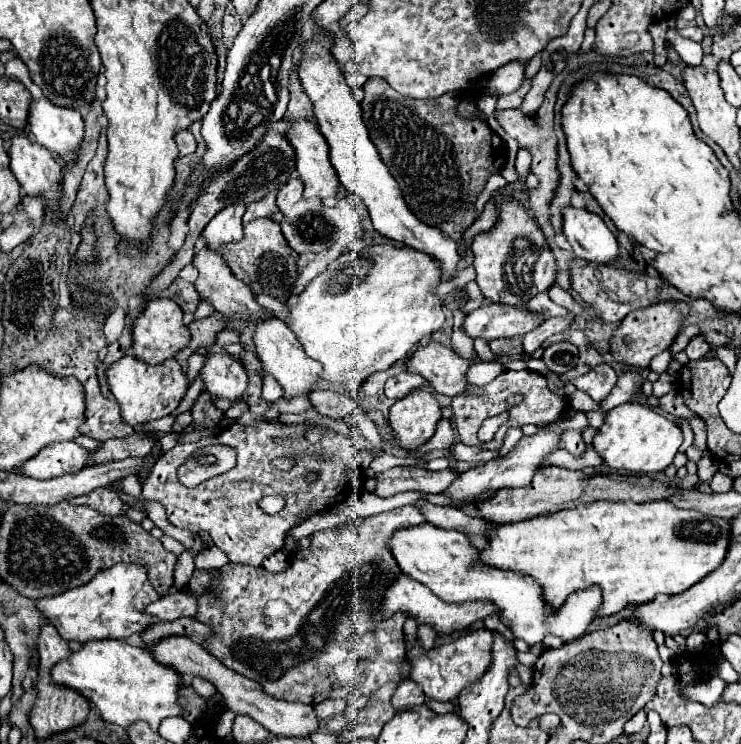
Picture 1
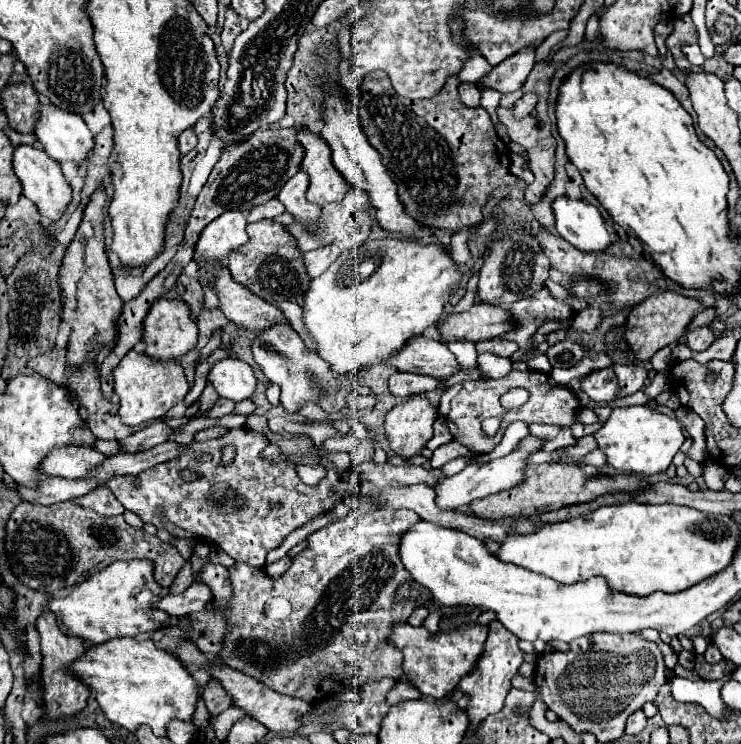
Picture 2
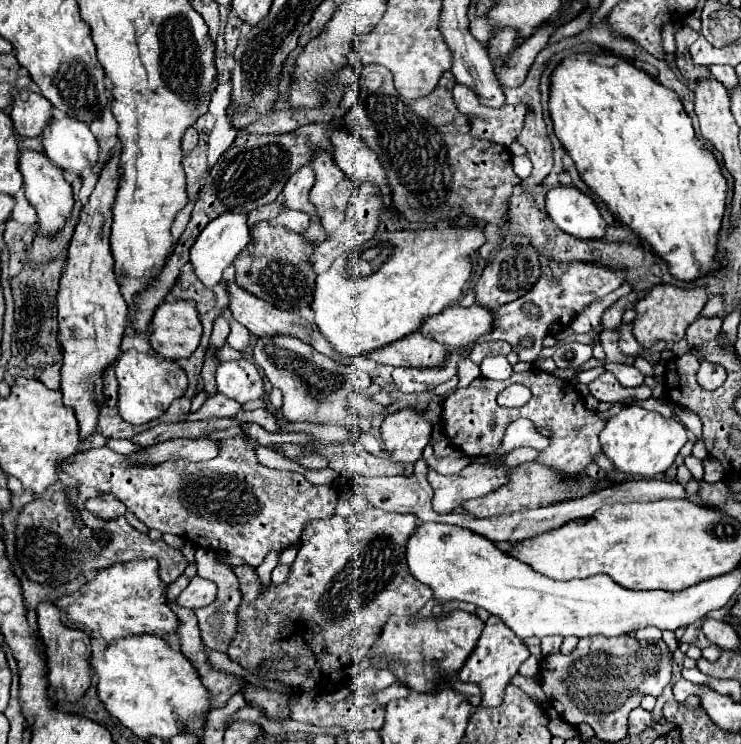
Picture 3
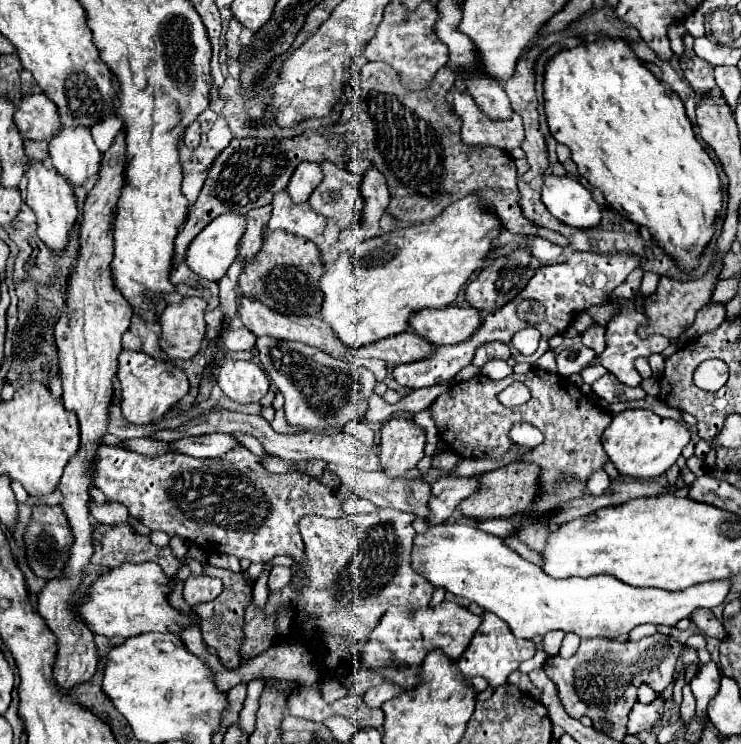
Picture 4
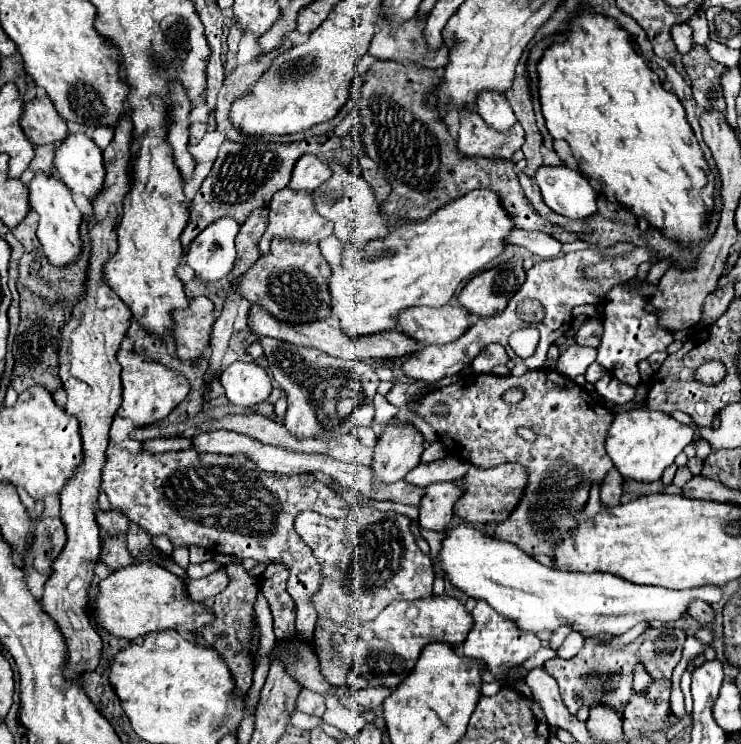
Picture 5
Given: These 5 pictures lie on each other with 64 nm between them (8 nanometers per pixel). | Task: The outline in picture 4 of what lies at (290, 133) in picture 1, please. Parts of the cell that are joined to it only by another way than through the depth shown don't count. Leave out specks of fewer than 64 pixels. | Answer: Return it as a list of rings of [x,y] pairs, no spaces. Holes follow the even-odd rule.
[[[322,162],[324,180],[316,186],[310,196],[310,206],[314,212],[334,218],[340,232],[350,230],[356,220],[360,220],[358,210],[364,208],[364,198],[360,196],[360,180],[352,176],[346,168],[332,162]]]

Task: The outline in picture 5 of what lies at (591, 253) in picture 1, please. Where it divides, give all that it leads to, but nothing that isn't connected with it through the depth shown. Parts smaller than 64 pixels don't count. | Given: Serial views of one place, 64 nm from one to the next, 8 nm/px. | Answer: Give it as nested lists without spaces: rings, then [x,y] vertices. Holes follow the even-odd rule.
[[[582,10],[582,12],[578,12],[578,14],[570,20],[570,24],[568,24],[566,42],[554,42],[554,44],[550,44],[550,46],[546,48],[546,52],[542,54],[542,58],[540,58],[538,66],[536,66],[536,74],[538,74],[538,94],[540,94],[542,114],[544,114],[544,118],[546,118],[546,128],[548,128],[548,132],[552,134],[552,138],[564,138],[564,140],[570,144],[572,154],[574,154],[574,158],[578,160],[578,168],[580,168],[580,172],[582,172],[582,174],[580,174],[578,170],[566,166],[564,162],[560,162],[558,166],[546,166],[546,164],[544,164],[544,166],[540,166],[540,168],[536,170],[534,180],[536,180],[536,184],[538,184],[540,190],[542,190],[544,202],[546,202],[554,212],[560,212],[560,214],[564,214],[564,216],[568,216],[568,218],[574,218],[574,220],[592,216],[598,208],[596,208],[596,192],[594,192],[594,188],[590,186],[588,178],[596,178],[596,180],[602,184],[602,192],[604,192],[604,196],[606,196],[610,202],[616,200],[616,202],[628,206],[636,216],[646,216],[648,222],[650,222],[650,226],[660,228],[666,236],[676,238],[676,240],[680,240],[680,242],[696,242],[696,240],[702,240],[702,238],[704,238],[706,216],[708,216],[708,212],[712,210],[714,176],[708,176],[708,174],[706,174],[706,172],[708,172],[708,164],[706,164],[704,154],[702,154],[702,150],[700,150],[700,146],[698,146],[698,140],[696,140],[696,136],[694,136],[694,132],[692,132],[692,128],[690,128],[690,124],[688,124],[688,120],[686,120],[684,106],[680,104],[680,100],[678,100],[676,96],[672,96],[672,92],[666,92],[666,90],[662,88],[662,82],[660,82],[658,74],[648,66],[648,62],[644,60],[644,54],[638,50],[638,46],[636,46],[636,44],[632,42],[632,38],[630,38],[630,34],[618,24],[616,18],[610,18],[610,16],[604,16],[604,14],[596,14],[596,12],[592,12],[592,10]]]

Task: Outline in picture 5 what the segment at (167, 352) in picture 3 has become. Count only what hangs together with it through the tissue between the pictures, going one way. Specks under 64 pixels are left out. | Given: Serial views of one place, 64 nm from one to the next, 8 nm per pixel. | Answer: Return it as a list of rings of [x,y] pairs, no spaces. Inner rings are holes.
[[[206,296],[192,298],[186,310],[174,312],[174,342],[178,358],[194,360],[202,356],[202,352],[210,346],[214,320],[214,304]]]

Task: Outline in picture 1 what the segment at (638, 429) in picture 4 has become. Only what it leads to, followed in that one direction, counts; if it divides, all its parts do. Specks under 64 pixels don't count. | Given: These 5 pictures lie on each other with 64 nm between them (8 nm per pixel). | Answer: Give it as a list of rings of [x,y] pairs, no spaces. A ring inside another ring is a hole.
[[[626,402],[608,412],[592,444],[604,462],[614,470],[624,470],[628,474],[654,474],[666,470],[666,466],[672,464],[682,440],[684,438],[678,424],[650,410],[646,404]]]

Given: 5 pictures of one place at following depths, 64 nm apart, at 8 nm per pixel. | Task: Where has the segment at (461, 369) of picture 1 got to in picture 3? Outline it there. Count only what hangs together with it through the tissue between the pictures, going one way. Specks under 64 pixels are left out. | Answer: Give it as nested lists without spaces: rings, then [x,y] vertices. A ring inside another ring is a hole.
[[[414,332],[412,336],[404,336],[404,340],[396,340],[396,344],[376,348],[366,358],[390,366],[440,366],[444,356],[446,348],[442,344]]]

